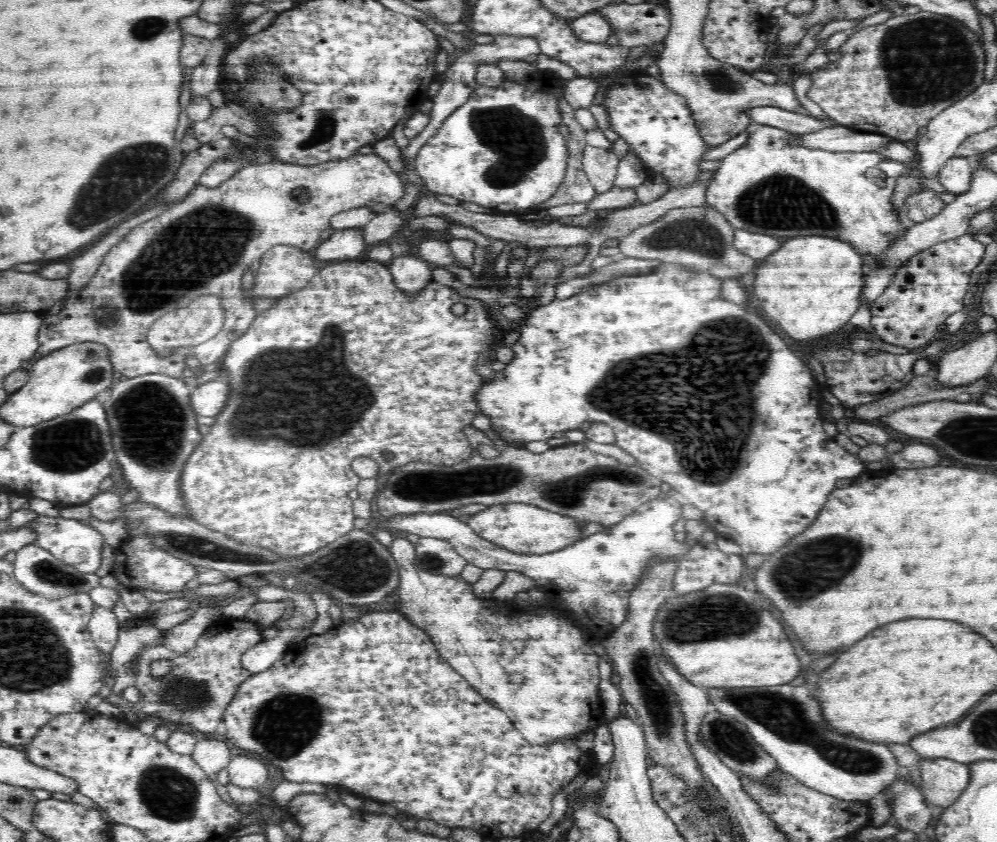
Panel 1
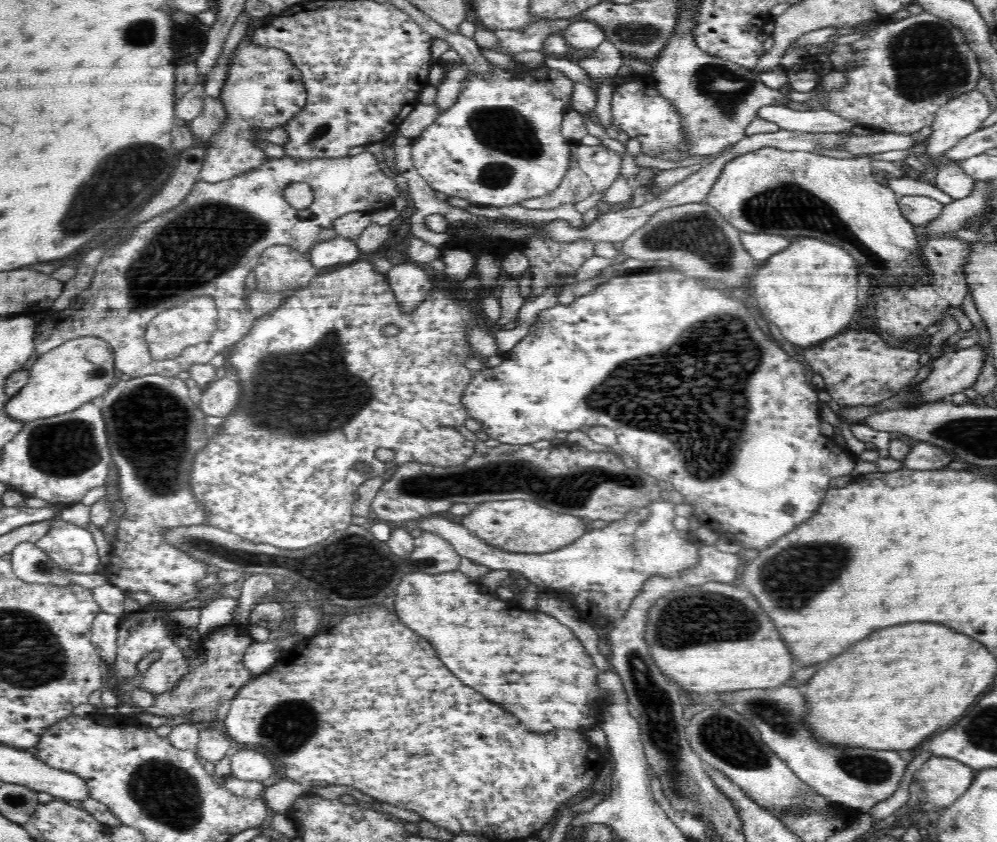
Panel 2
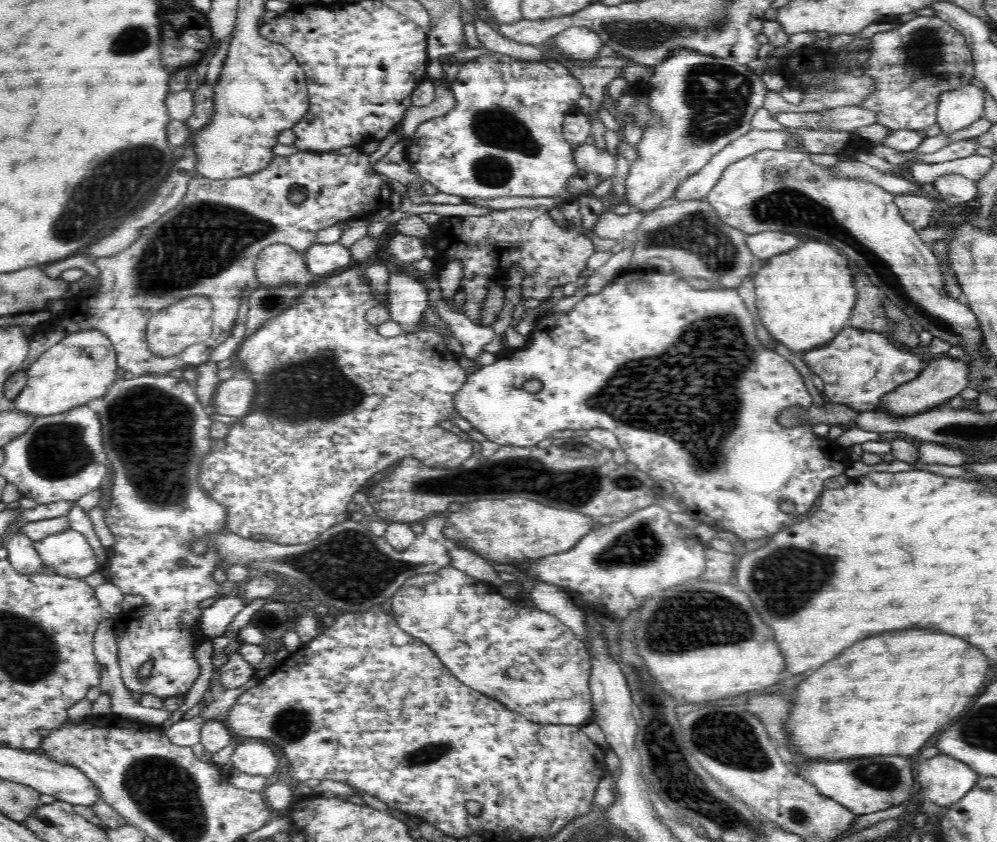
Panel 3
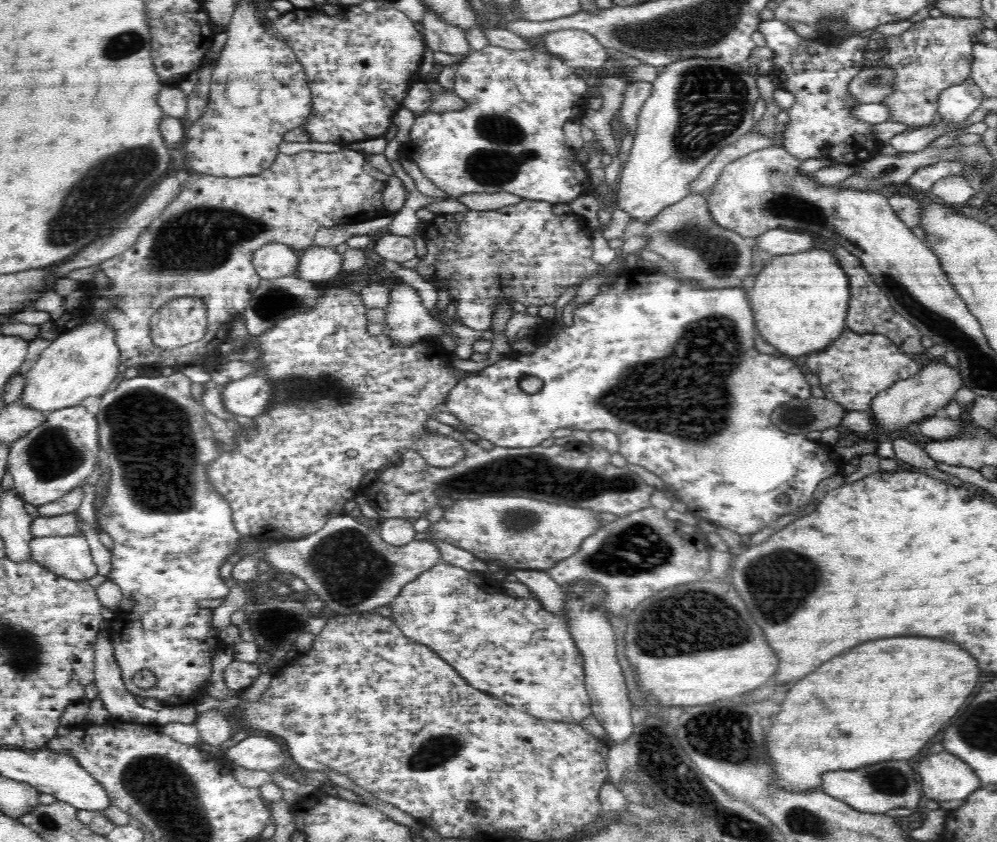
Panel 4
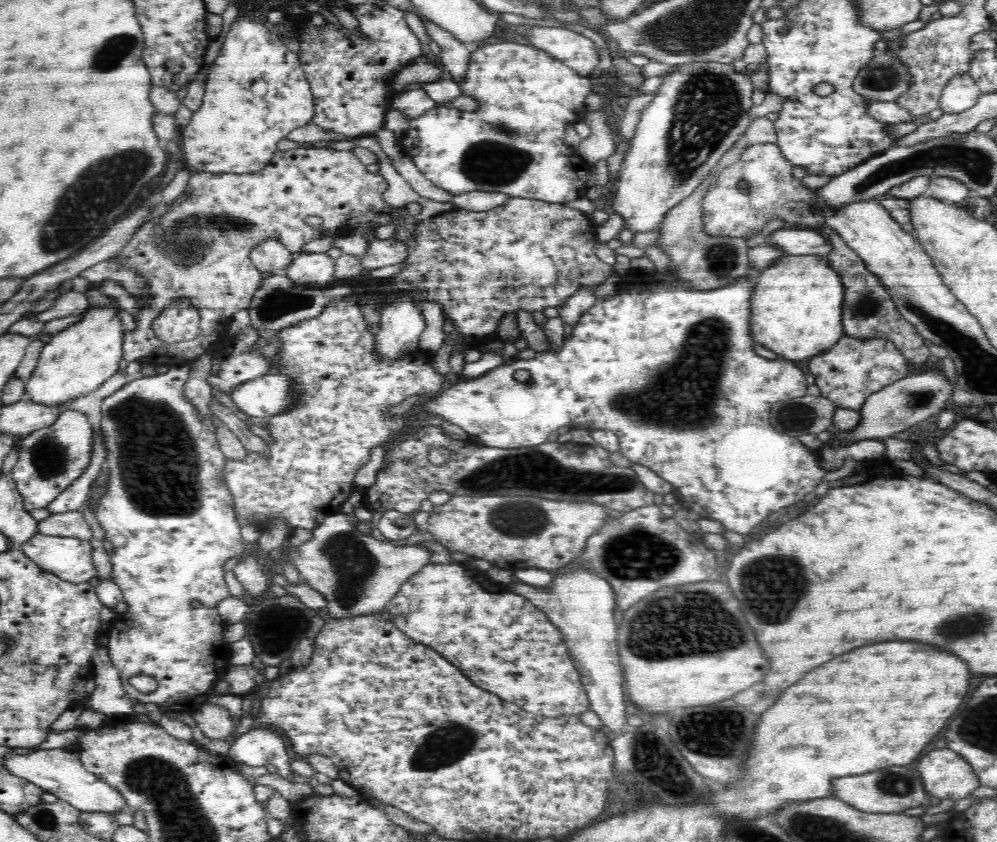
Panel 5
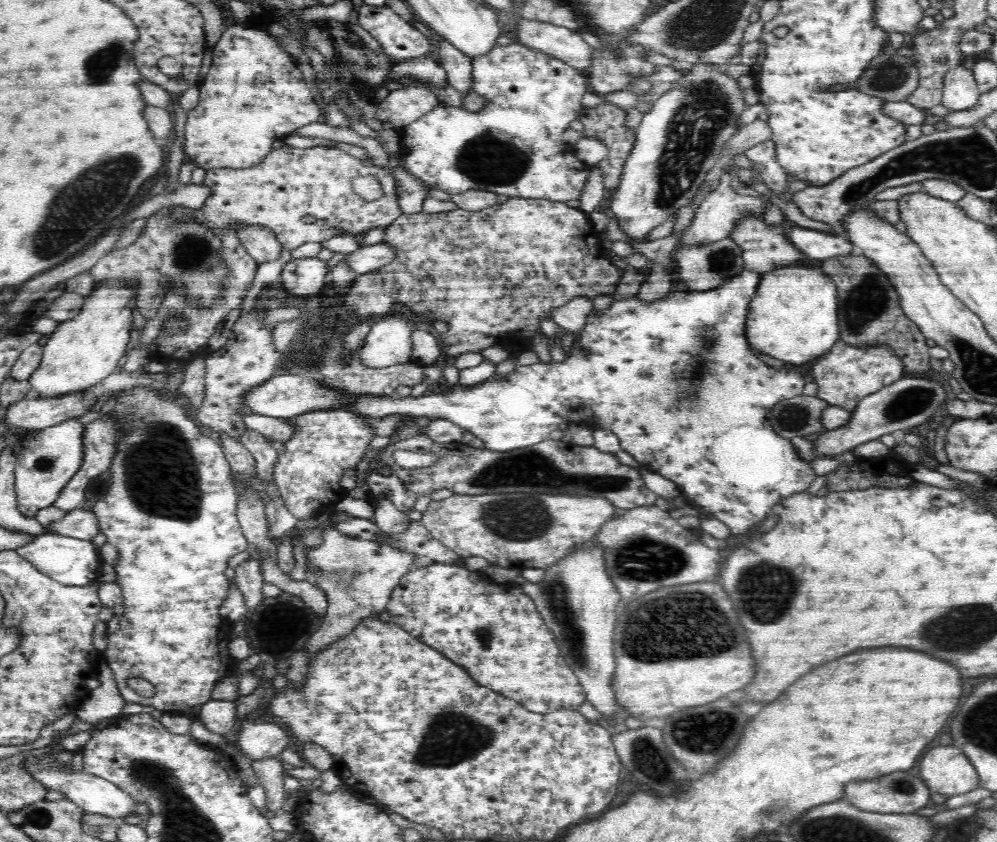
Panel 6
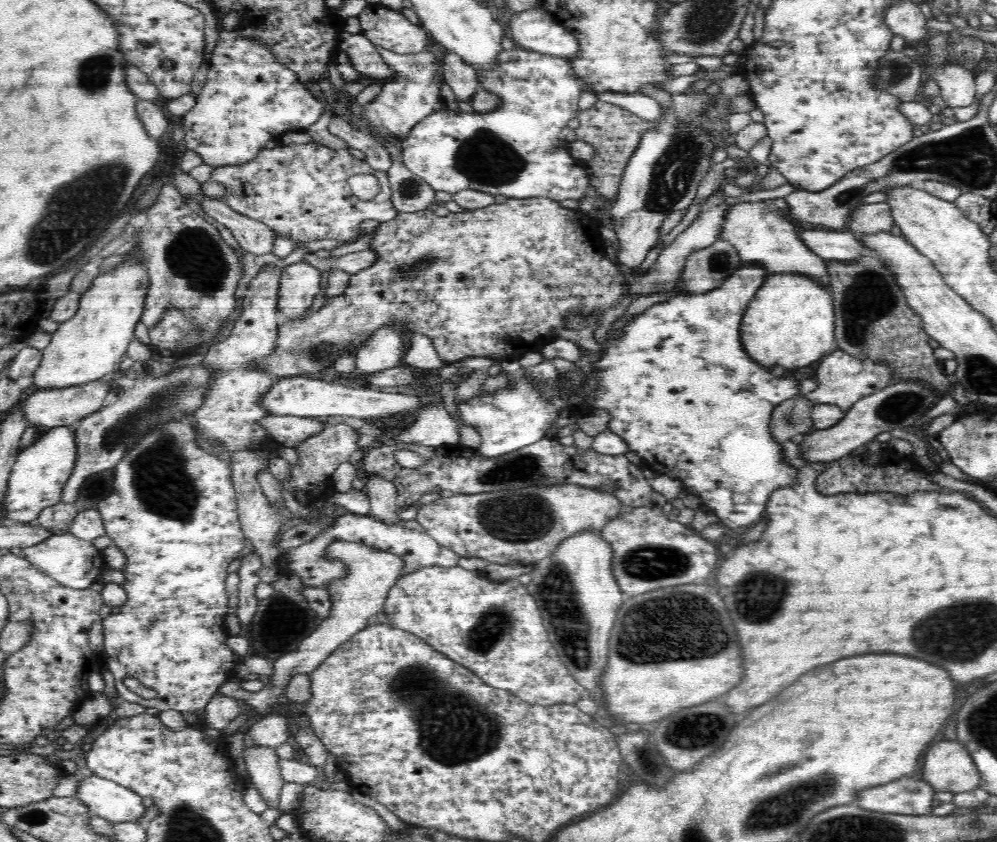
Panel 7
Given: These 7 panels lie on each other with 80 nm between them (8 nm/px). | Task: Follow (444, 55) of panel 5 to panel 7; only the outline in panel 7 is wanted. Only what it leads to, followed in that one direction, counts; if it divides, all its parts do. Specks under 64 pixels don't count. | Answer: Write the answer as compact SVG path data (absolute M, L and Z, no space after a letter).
M447 51L441 63L443 80L452 88L458 101L469 102L475 92L483 89L477 79L476 69L458 56L458 53Z

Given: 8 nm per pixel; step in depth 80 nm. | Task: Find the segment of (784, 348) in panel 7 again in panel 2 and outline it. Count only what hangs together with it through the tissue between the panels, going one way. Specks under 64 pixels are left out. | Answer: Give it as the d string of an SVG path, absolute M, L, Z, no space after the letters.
M798 238L796 242L791 242L786 250L770 256L770 260L766 260L762 268L758 268L752 282L754 288L750 290L756 292L758 298L750 294L750 300L758 300L760 310L768 316L768 320L772 320L780 328L784 340L808 348L836 336L840 330L853 326L858 310L856 286L858 286L859 273L854 257L850 256L846 249L822 240Z

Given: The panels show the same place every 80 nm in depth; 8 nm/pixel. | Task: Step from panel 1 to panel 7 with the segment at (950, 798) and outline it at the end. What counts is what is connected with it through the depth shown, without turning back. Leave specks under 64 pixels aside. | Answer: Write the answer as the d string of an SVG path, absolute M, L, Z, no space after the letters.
M957 739L952 742L942 740L936 746L928 750L922 766L922 778L932 785L936 791L946 792L968 792L980 787L981 774L974 764L970 753L965 749L964 744L960 744Z

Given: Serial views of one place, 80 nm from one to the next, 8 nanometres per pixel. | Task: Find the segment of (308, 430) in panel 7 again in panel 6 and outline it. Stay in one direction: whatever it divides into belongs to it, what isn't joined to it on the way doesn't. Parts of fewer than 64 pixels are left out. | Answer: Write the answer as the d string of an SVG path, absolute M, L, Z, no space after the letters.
M244 414L242 422L249 430L260 432L268 440L278 441L284 444L292 438L296 432L289 418L276 418L268 415Z

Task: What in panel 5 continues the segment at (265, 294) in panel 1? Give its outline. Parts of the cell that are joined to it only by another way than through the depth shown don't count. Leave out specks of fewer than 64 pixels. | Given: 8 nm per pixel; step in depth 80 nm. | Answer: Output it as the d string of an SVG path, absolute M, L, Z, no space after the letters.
M264 240L251 250L252 267L260 274L280 274L286 271L295 254L279 240Z

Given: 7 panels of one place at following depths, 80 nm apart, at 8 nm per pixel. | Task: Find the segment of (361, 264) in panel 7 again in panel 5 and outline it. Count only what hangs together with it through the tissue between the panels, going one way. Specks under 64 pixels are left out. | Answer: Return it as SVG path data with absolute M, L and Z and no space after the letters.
M374 239L368 244L364 258L360 258L366 273L382 266L392 266L403 262L408 256L408 243L396 239Z

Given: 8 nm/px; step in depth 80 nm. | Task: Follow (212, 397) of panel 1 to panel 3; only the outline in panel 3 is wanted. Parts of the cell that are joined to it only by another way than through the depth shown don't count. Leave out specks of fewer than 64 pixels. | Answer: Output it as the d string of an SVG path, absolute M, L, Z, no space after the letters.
M241 370L230 380L220 381L214 400L210 402L210 406L204 406L204 409L208 416L218 414L239 418L252 412L254 398L256 383L252 381L250 373Z

